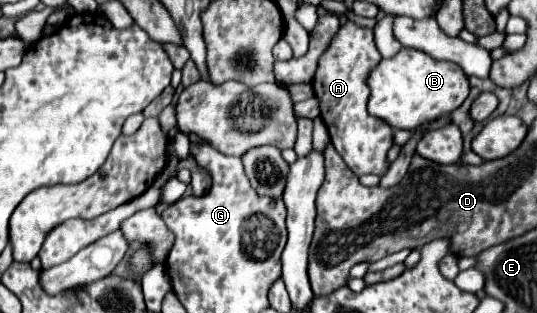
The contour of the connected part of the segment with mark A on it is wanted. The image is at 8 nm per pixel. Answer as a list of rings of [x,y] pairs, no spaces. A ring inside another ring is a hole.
[[[348,20],[344,26],[340,26],[338,34],[332,38],[328,52],[320,56],[318,70],[312,80],[314,96],[320,104],[320,116],[328,128],[330,142],[334,144],[336,152],[344,158],[346,166],[356,174],[376,174],[382,176],[388,170],[386,154],[392,146],[392,134],[394,130],[388,128],[382,120],[376,120],[368,114],[368,72],[382,60],[376,42],[374,32],[370,28],[362,28]]]

